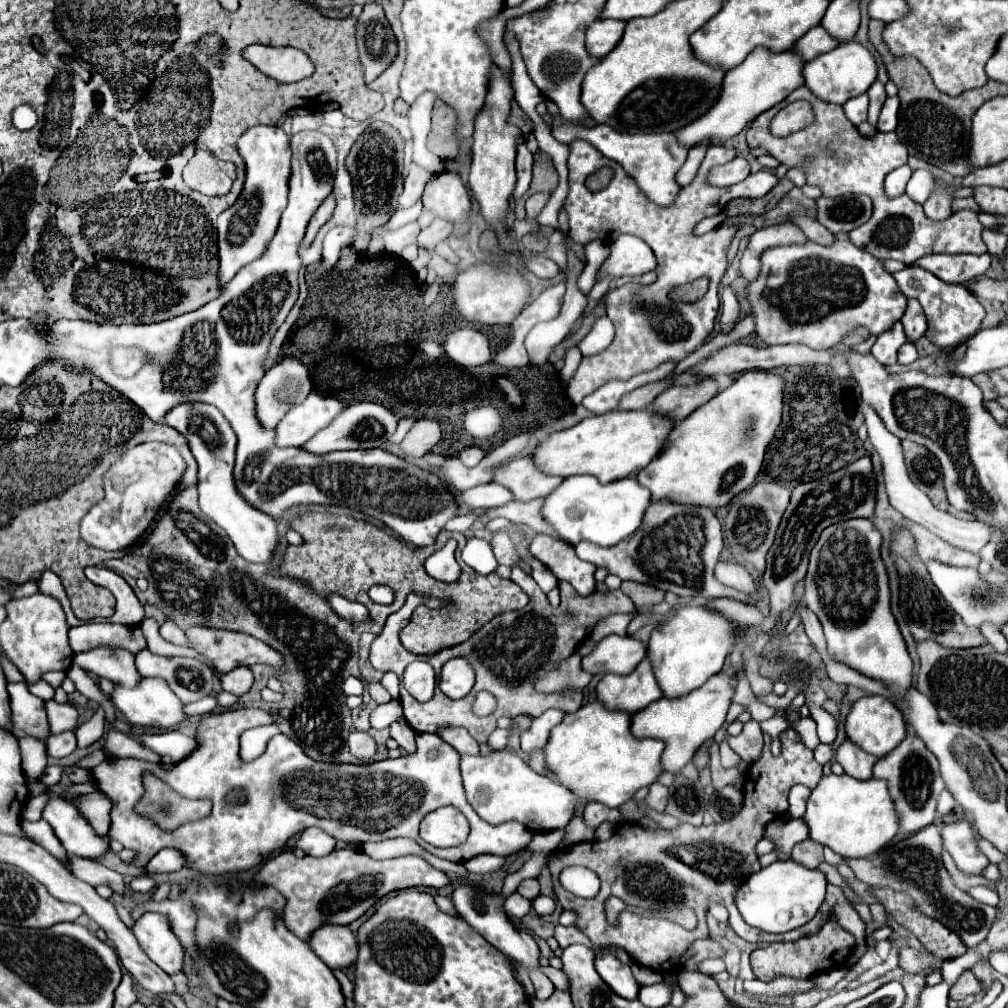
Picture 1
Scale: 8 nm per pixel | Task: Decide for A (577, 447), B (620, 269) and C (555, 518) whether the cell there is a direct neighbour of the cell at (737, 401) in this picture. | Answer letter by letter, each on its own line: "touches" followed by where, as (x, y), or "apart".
A: touches (657, 454)
B: apart
C: touches (645, 487)

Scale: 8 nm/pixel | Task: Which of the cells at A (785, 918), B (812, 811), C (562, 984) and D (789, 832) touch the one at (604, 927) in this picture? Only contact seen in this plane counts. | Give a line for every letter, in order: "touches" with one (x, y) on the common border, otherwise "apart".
A: touches (739, 910)
B: touches (818, 781)
C: apart
D: touches (768, 823)

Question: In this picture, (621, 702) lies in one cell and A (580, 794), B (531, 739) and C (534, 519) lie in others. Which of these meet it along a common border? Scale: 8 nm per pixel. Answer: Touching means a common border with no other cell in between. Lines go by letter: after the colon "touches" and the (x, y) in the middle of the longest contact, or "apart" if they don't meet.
A: touches (612, 709)
B: apart
C: apart

